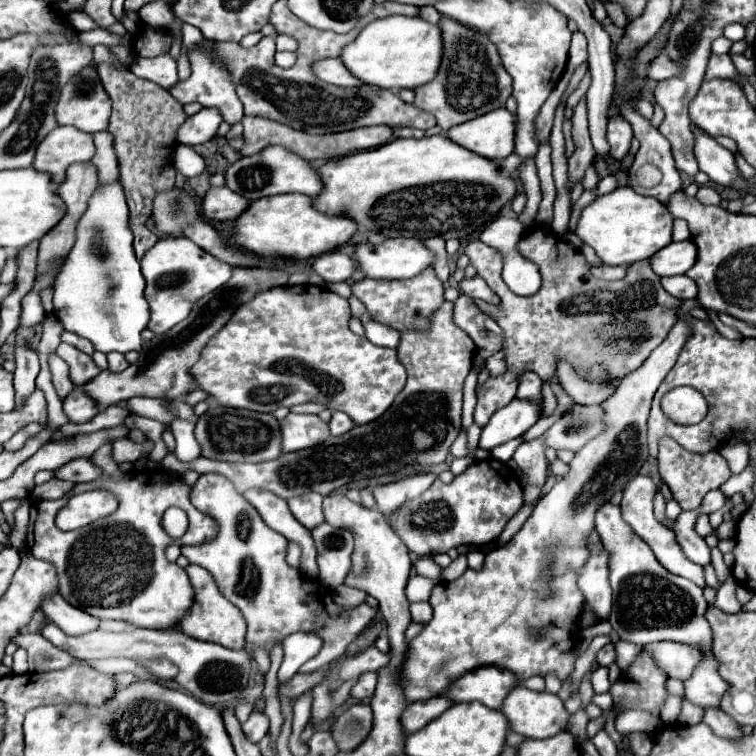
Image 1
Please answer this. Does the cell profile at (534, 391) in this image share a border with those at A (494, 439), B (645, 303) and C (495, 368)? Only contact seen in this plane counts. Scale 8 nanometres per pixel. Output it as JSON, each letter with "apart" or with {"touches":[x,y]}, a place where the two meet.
{"A":{"touches":[529,401]},"B":{"touches":[523,374]},"C":"apart"}

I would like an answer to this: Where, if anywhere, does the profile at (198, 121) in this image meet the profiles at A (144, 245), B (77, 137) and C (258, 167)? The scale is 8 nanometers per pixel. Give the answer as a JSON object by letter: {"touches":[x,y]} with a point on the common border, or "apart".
{"A":{"touches":[177,128]},"B":"apart","C":"apart"}

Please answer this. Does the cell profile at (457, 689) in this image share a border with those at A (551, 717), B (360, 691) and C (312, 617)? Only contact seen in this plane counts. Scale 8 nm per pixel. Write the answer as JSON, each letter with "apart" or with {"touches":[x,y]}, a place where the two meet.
{"A":{"touches":[507,694]},"B":"apart","C":"apart"}

